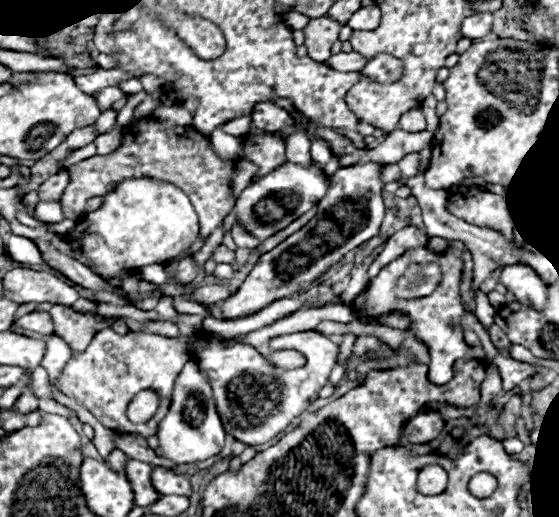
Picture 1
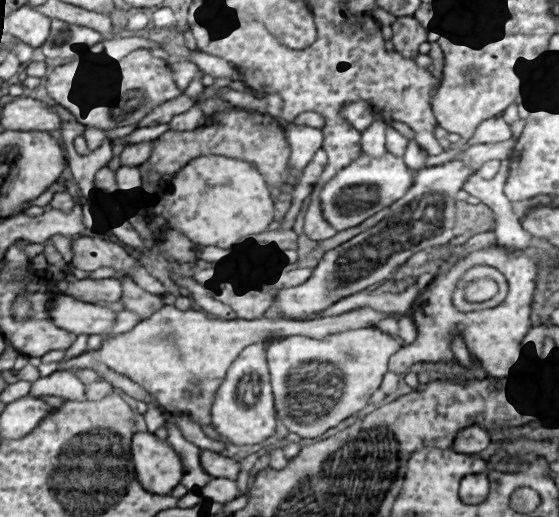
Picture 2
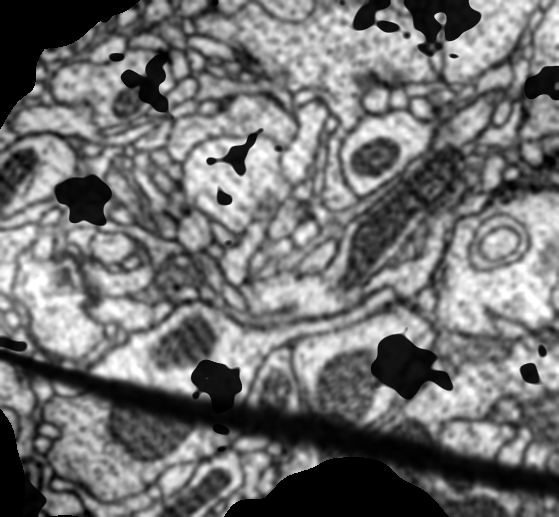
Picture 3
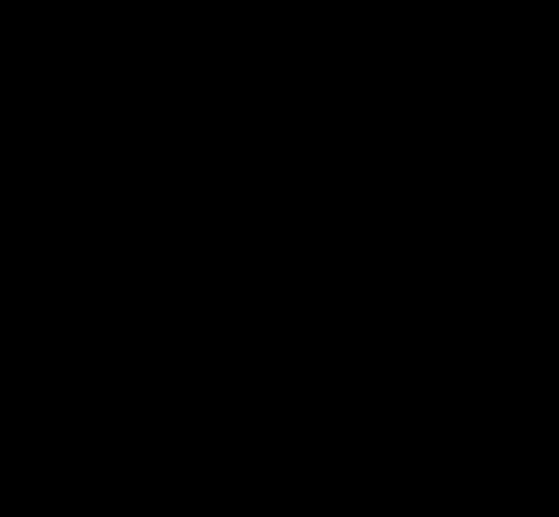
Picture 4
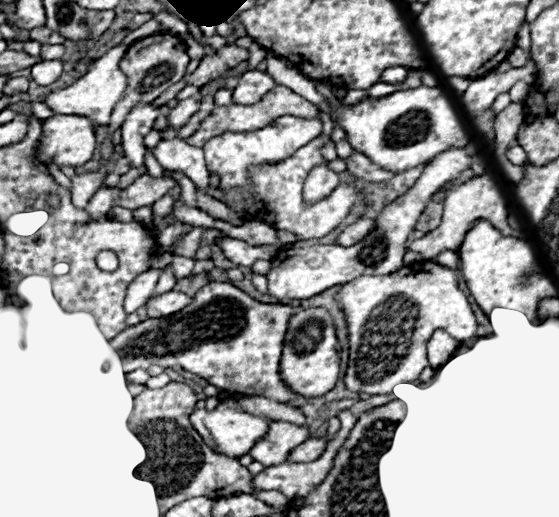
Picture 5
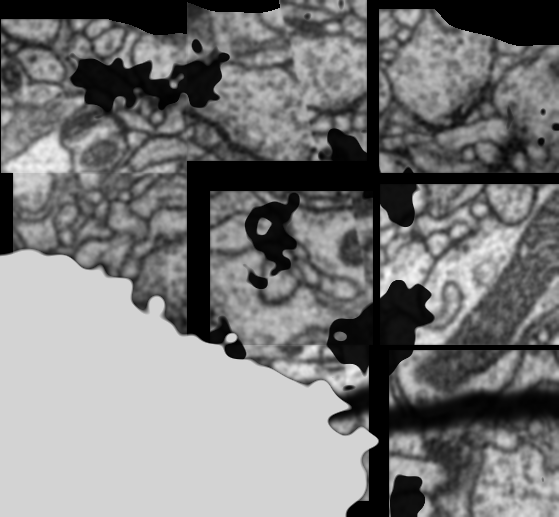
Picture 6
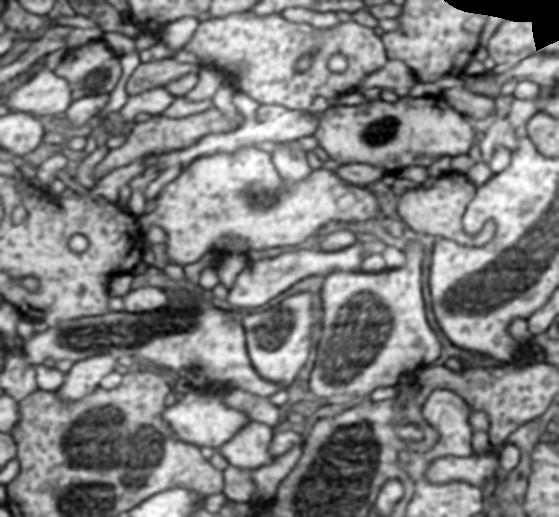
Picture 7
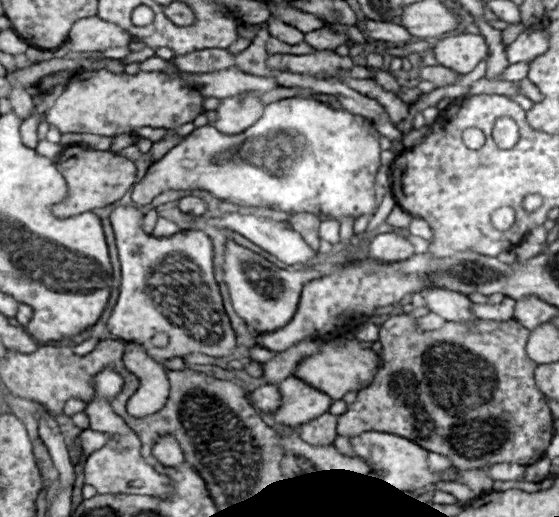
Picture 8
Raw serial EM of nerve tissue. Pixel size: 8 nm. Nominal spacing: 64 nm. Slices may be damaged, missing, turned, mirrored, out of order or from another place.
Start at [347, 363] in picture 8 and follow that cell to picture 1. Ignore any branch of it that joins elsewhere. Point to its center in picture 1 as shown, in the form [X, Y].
[109, 495]

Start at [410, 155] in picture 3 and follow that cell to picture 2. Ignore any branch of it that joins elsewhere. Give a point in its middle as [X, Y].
[357, 192]

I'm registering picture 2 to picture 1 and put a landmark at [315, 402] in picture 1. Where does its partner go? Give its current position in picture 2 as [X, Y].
[368, 400]

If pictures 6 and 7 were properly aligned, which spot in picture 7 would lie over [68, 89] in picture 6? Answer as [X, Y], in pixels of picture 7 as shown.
[59, 18]

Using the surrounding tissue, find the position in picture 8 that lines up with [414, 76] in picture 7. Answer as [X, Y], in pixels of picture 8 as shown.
[67, 36]

